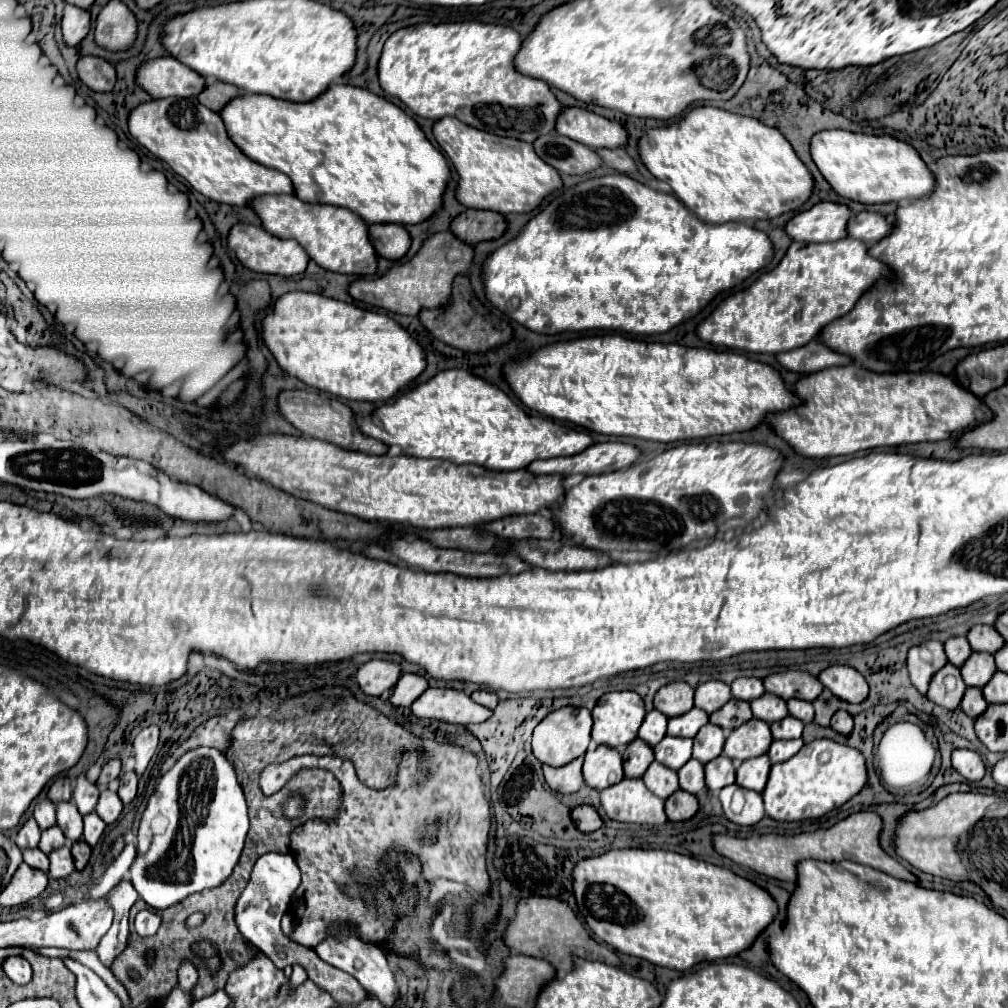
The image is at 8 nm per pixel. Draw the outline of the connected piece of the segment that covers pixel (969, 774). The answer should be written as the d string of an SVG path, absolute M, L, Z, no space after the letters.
M953 750L953 768L969 782L979 782L987 774L981 756L971 750Z

